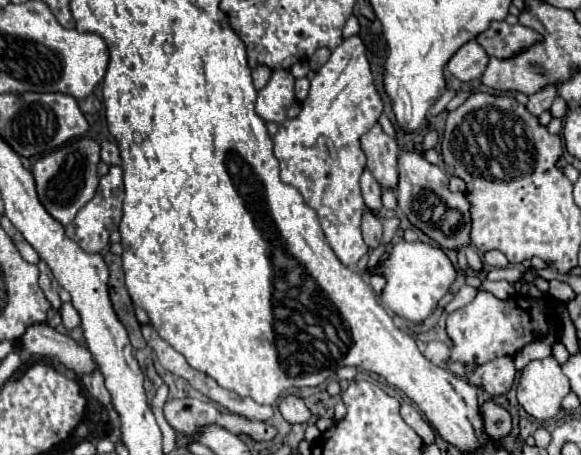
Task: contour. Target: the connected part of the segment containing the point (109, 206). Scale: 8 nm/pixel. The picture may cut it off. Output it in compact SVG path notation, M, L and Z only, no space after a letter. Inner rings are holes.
M112 166L110 172L100 178L98 190L94 198L76 214L74 222L66 226L66 234L84 250L84 252L100 252L110 244L110 232L118 228L122 220L122 200L124 200L124 184L122 184L122 168Z

